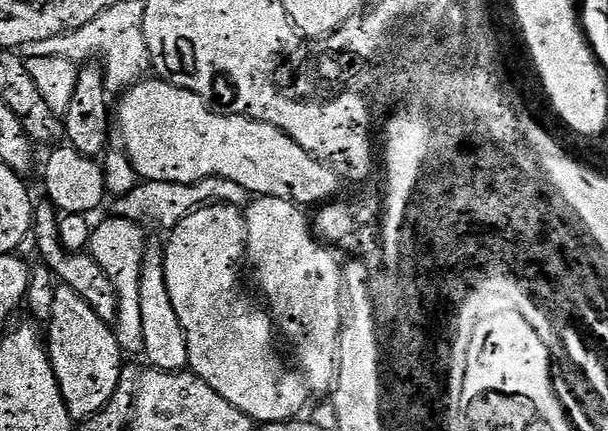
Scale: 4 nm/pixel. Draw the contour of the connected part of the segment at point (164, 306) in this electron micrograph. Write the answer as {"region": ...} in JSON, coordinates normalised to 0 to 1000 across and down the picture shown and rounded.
{"region":[[[253,561],[242,564],[240,587],[234,601],[230,636],[230,722],[237,756],[237,826],[247,833],[247,854],[263,854],[271,863],[298,863],[313,842],[309,831],[309,784],[296,738],[289,738],[289,717],[283,712],[283,691],[276,691],[276,654],[270,608],[271,582]]]}

